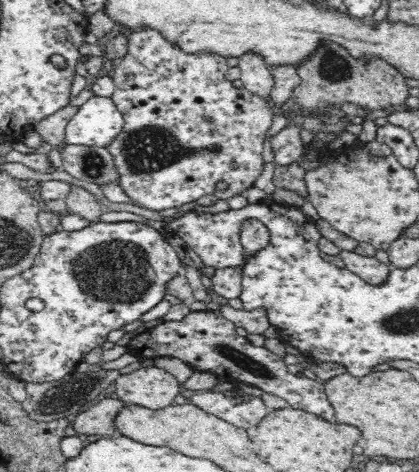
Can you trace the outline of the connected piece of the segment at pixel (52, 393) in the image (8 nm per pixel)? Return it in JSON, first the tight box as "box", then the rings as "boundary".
{"box":[21,369,120,424],"boundary":[[[91,369],[86,374],[72,372],[60,380],[44,384],[26,383],[28,399],[21,403],[22,409],[29,420],[36,424],[51,422],[53,419],[72,420],[74,416],[86,411],[100,401],[106,388],[120,376],[119,370]]]}

